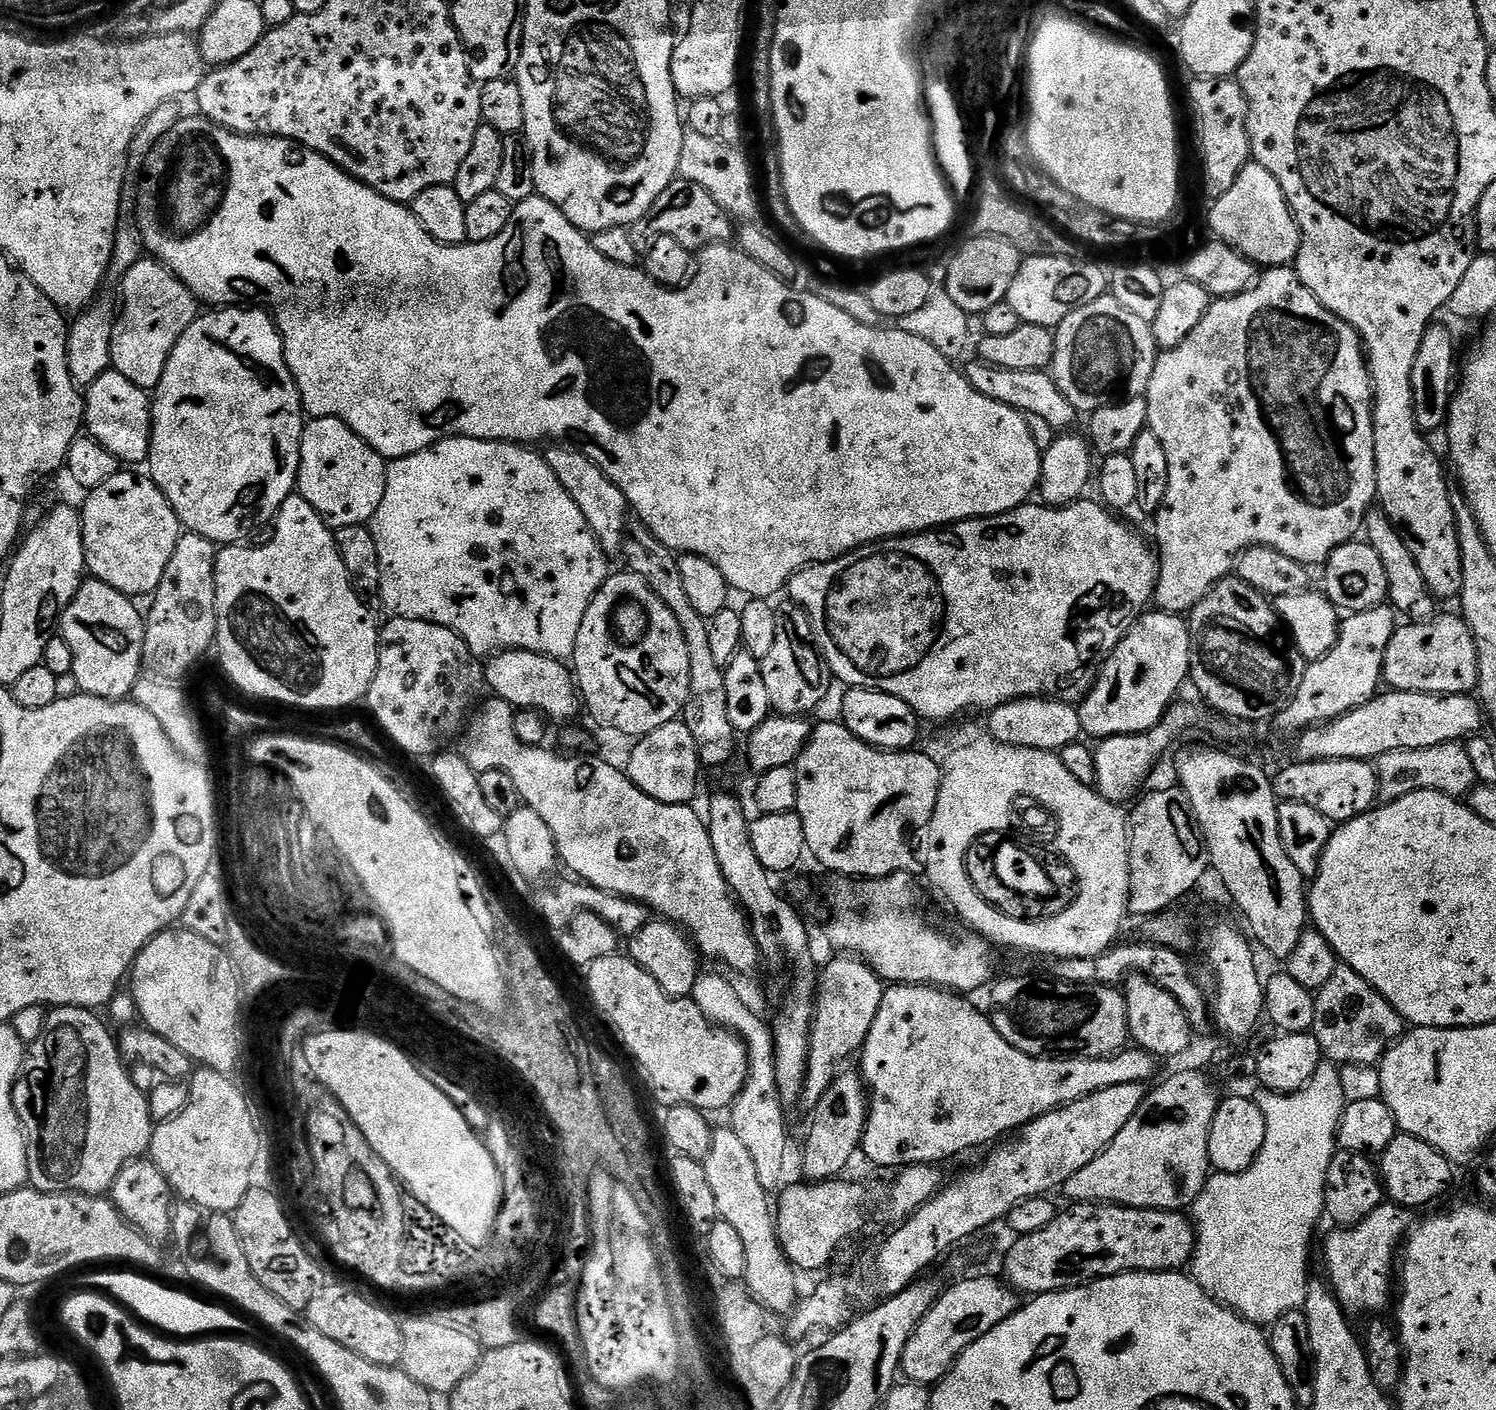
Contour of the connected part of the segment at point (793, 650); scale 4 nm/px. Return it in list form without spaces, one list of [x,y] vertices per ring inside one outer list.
[[[784,630],[777,631],[770,654],[759,661],[773,713],[804,718],[809,715],[807,712],[814,711],[827,698],[830,673],[819,651],[811,643],[808,644],[795,640]]]

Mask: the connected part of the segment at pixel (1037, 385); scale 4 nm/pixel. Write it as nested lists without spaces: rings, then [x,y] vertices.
[[[975,362],[969,368],[966,368],[966,375],[970,386],[978,390],[978,394],[986,394],[986,398],[994,398],[994,402],[1002,402],[1014,410],[1025,414],[1038,414],[1057,433],[1064,434],[1076,424],[1078,413],[1076,408],[1058,390],[1056,379],[1047,371],[1039,372],[1038,370],[1006,370],[1005,368],[995,368],[993,364]]]

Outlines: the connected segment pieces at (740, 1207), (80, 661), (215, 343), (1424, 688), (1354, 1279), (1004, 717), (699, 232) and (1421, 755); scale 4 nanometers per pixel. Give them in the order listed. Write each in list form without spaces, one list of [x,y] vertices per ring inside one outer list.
[[[731,1126],[717,1127],[712,1133],[710,1154],[703,1160],[706,1179],[714,1194],[714,1206],[719,1219],[730,1222],[742,1237],[746,1250],[746,1270],[743,1283],[753,1297],[766,1311],[788,1314],[798,1303],[796,1296],[797,1269],[786,1258],[777,1233],[777,1219],[774,1204],[768,1201],[769,1189],[762,1186],[754,1158],[745,1144],[734,1134]]]
[[[88,578],[81,583],[74,598],[64,608],[58,625],[59,635],[72,651],[72,671],[79,691],[85,695],[102,697],[104,700],[121,701],[127,699],[134,685],[142,676],[144,658],[144,626],[146,623],[142,612],[135,608],[133,601],[123,596],[118,590],[106,586],[106,582]]]
[[[224,306],[219,310],[208,310],[205,314],[197,315],[196,321],[186,329],[185,332],[178,338],[178,342],[174,346],[174,350],[170,354],[170,358],[166,362],[166,370],[162,370],[162,378],[158,382],[158,386],[154,390],[154,395],[151,397],[152,402],[152,441],[150,442],[150,450],[148,451],[148,458],[146,461],[147,475],[152,477],[152,481],[158,486],[158,490],[162,490],[162,494],[170,502],[170,506],[174,510],[174,514],[180,520],[181,525],[187,531],[194,534],[202,534],[202,538],[212,541],[217,546],[236,546],[244,540],[252,531],[255,530],[259,524],[264,524],[273,519],[276,513],[279,512],[282,502],[286,502],[288,496],[293,495],[297,491],[298,485],[296,483],[296,476],[300,472],[300,443],[302,442],[302,434],[304,433],[304,425],[306,423],[306,413],[304,411],[304,405],[300,403],[300,391],[298,386],[294,382],[294,378],[290,374],[288,369],[288,363],[284,357],[284,343],[280,337],[280,332],[276,329],[276,324],[272,320],[271,315],[263,307],[260,306]]]
[[[1443,614],[1425,622],[1401,623],[1390,638],[1390,646],[1386,646],[1382,680],[1393,692],[1421,692],[1431,696],[1467,696],[1475,693],[1478,682],[1478,654],[1468,623],[1459,615]]]
[[[1385,1202],[1378,1206],[1378,1210],[1374,1210],[1374,1214],[1370,1214],[1363,1220],[1362,1222],[1358,1222],[1357,1224],[1351,1226],[1340,1226],[1335,1230],[1336,1232],[1332,1232],[1328,1236],[1328,1241],[1324,1244],[1324,1268],[1328,1271],[1328,1276],[1326,1275],[1327,1283],[1332,1285],[1332,1293],[1336,1295],[1338,1298],[1338,1302],[1341,1307],[1344,1308],[1345,1312],[1348,1314],[1354,1314],[1354,1312],[1376,1312],[1372,1314],[1380,1314],[1380,1311],[1383,1310],[1384,1307],[1391,1305],[1394,1300],[1394,1264],[1392,1268],[1392,1255],[1397,1255],[1398,1249],[1401,1247],[1402,1241],[1409,1235],[1410,1232],[1410,1223],[1408,1224],[1408,1216],[1410,1216],[1409,1209],[1400,1208],[1396,1204],[1391,1202]]]
[[[1021,698],[1003,704],[987,713],[987,735],[1006,746],[1033,748],[1059,753],[1060,749],[1077,743],[1081,739],[1080,713],[1071,704],[1055,698]]]
[[[677,178],[662,190],[662,194],[656,196],[654,206],[650,206],[642,219],[631,225],[630,231],[634,246],[641,250],[647,249],[648,245],[660,236],[670,238],[687,248],[699,250],[712,244],[731,241],[734,224],[722,210],[722,206],[718,206],[718,202],[714,202],[714,198],[710,198],[710,194],[702,190],[702,186]]]
[[[1459,743],[1424,747],[1422,750],[1391,751],[1390,754],[1380,756],[1374,767],[1379,780],[1377,795],[1383,803],[1420,792],[1422,789],[1462,798],[1471,792],[1478,782],[1470,756]]]

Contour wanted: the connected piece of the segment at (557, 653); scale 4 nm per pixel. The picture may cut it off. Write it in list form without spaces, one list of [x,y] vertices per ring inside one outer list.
[[[451,436],[448,440],[430,445],[426,450],[418,450],[418,454],[391,461],[388,464],[386,494],[371,518],[370,527],[374,534],[374,546],[378,546],[378,600],[384,603],[388,614],[446,626],[462,637],[477,658],[488,658],[497,652],[526,650],[561,662],[567,661],[574,654],[574,646],[578,642],[578,626],[582,626],[582,618],[586,618],[586,610],[594,594],[598,594],[610,575],[609,559],[601,551],[600,543],[594,538],[586,518],[582,518],[582,510],[578,510],[578,506],[574,506],[574,498],[562,490],[562,482],[554,478],[554,470],[550,470],[543,455],[531,447],[507,444],[501,440]]]

